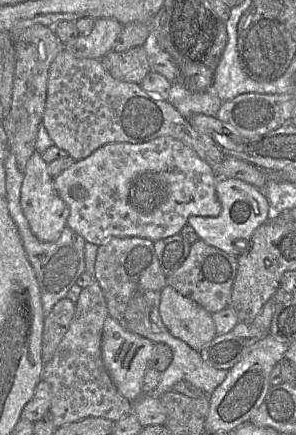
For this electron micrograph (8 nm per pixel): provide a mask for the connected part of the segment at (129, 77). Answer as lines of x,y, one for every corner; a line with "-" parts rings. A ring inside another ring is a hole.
149,46
134,47
128,51
115,50
102,59
104,68
117,80
140,84
150,73

